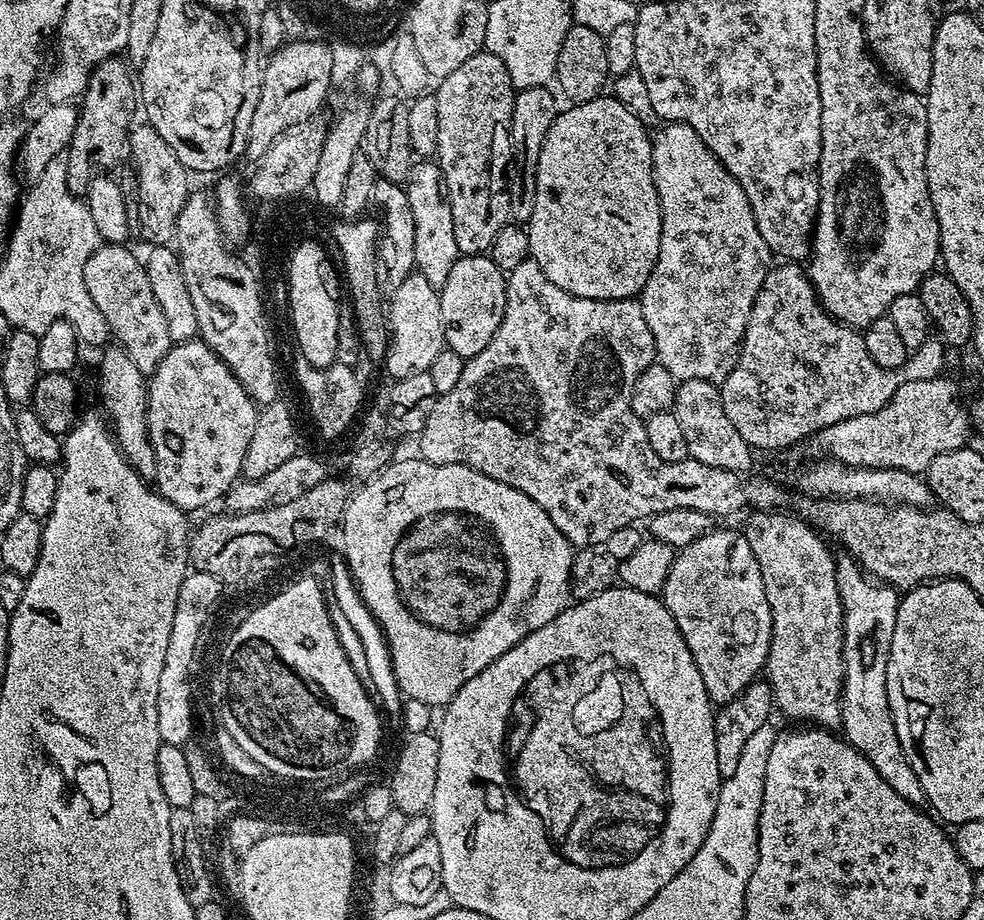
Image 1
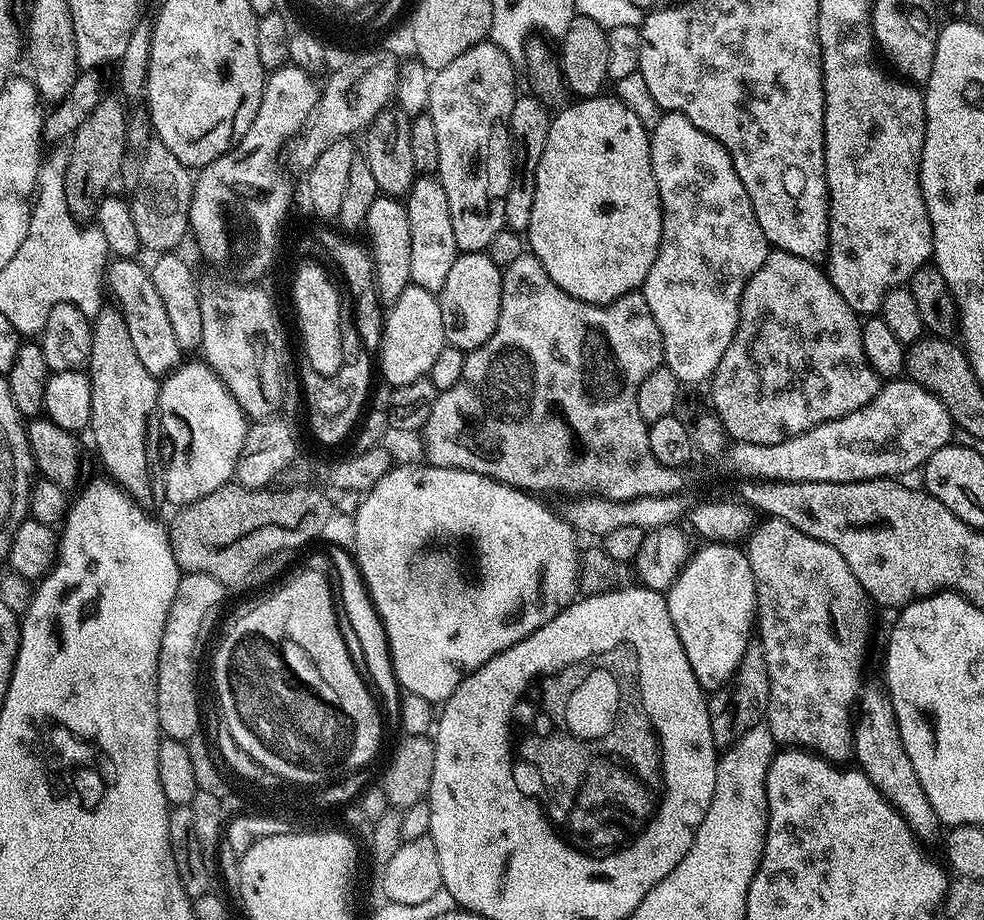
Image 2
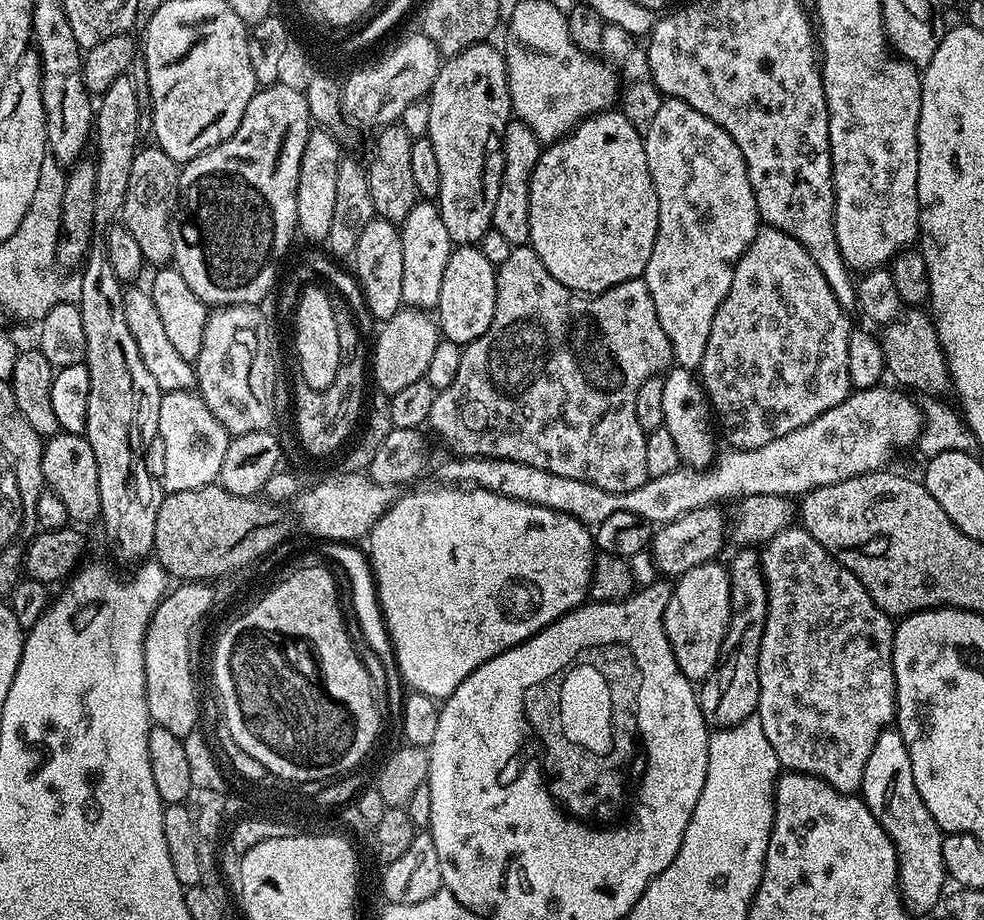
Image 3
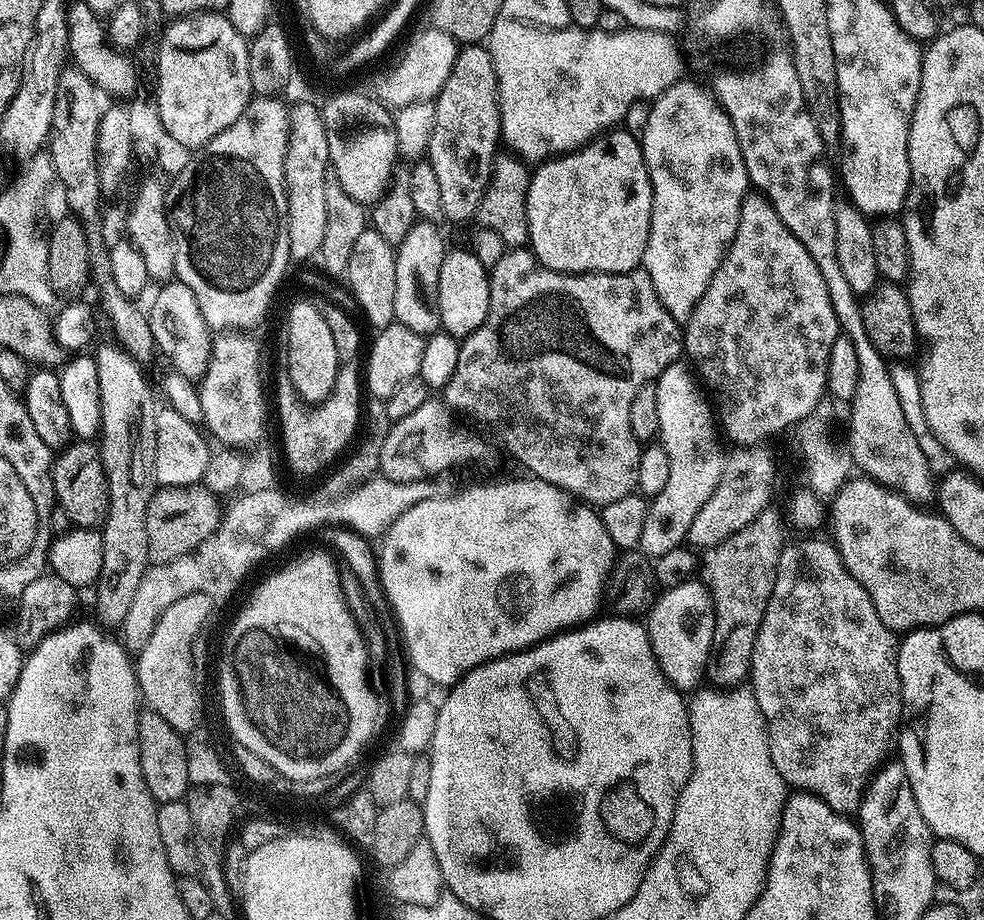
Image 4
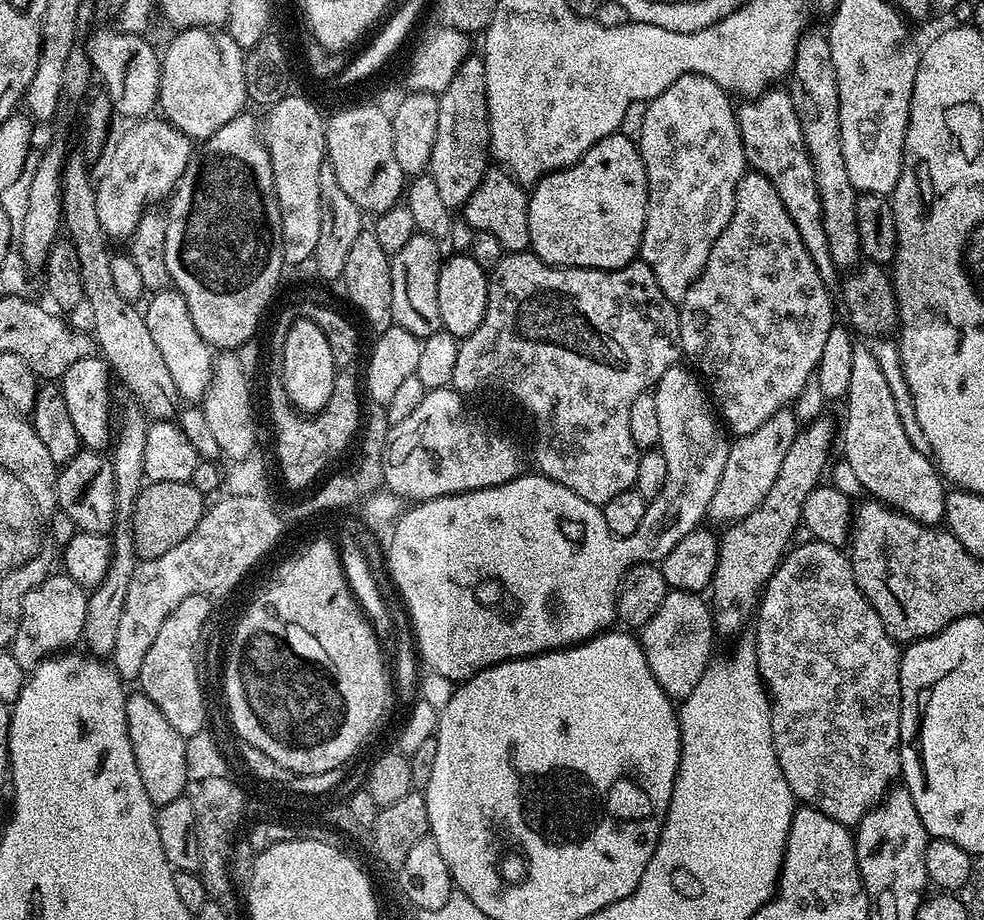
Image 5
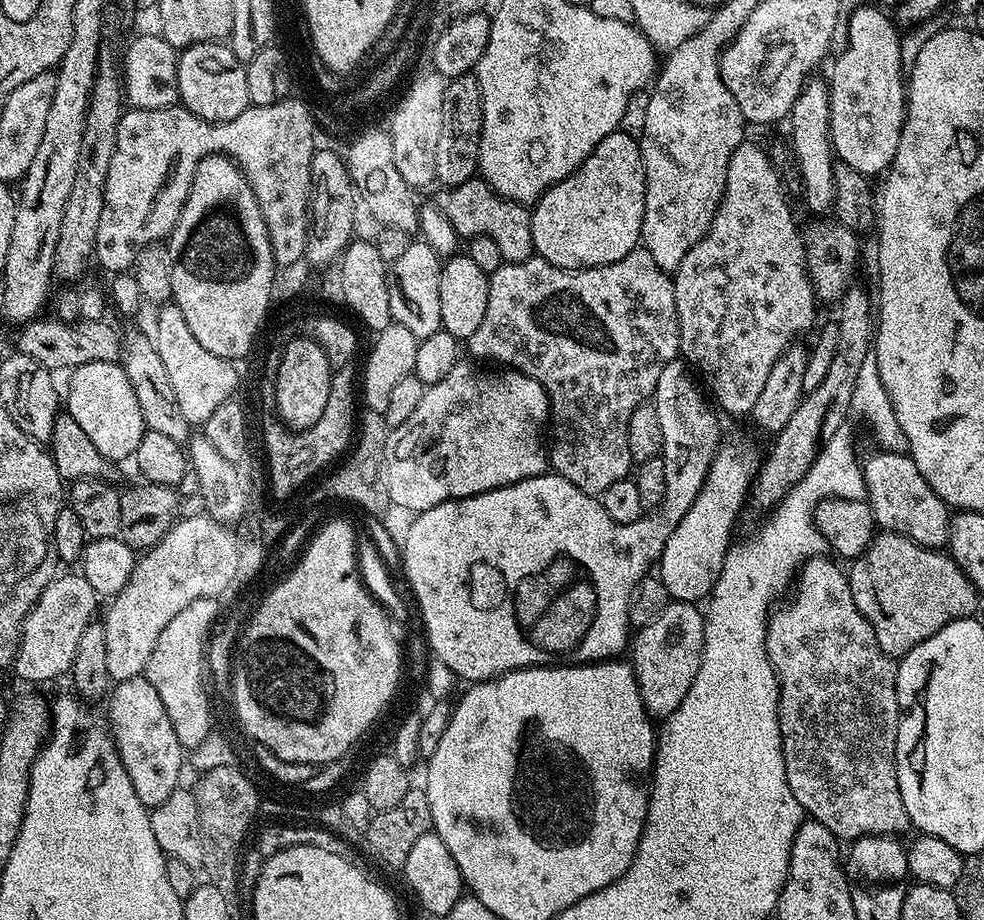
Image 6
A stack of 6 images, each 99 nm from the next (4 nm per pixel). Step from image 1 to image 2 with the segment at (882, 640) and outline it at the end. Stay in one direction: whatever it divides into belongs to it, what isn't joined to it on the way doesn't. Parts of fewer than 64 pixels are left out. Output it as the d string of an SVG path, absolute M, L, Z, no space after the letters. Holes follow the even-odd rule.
M865 691L858 701L858 719L854 724L855 763L860 763L857 764L859 771L868 775L873 786L907 822L917 841L932 840L936 835L937 839L942 832L940 819L926 798L926 790L922 790L918 782L918 774L914 774L914 766L910 766L910 754L906 754L906 746L902 746L902 734L896 725L892 701L880 692Z

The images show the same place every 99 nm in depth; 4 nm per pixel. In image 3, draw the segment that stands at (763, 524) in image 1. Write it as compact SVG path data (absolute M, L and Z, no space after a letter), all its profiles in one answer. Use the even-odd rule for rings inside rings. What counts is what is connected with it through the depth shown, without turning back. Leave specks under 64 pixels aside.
M791 526L774 536L763 545L760 552L760 569L764 575L764 585L768 591L768 613L766 614L766 630L762 634L762 646L758 654L758 698L757 713L762 722L762 730L774 746L774 754L778 758L781 769L790 772L801 772L822 778L834 790L856 794L860 792L862 778L866 770L866 762L870 758L870 750L874 750L874 742L878 742L878 734L885 731L896 718L896 675L892 661L892 643L896 637L893 617L888 616L870 598L870 594L854 578L850 570L846 570L817 542L802 526Z

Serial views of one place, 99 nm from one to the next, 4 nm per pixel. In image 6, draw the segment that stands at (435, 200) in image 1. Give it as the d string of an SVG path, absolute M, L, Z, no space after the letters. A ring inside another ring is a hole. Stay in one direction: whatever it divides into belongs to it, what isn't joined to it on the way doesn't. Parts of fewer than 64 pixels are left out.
M416 238L410 246L406 246L401 256L394 258L388 270L390 314L393 321L406 326L406 330L410 330L410 334L414 334L419 341L441 331L440 319L444 313L444 303L438 298L441 263L442 257L434 254L434 250L430 250L430 246L423 240Z

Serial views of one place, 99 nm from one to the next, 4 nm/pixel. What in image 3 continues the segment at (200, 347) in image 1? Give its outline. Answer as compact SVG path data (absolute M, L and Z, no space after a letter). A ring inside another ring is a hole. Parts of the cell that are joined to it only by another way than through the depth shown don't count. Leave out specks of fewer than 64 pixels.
M195 391L165 392L161 395L158 439L164 447L164 473L159 473L158 480L165 493L198 490L219 481L230 434L222 422L210 414L210 406L206 406L204 399Z

